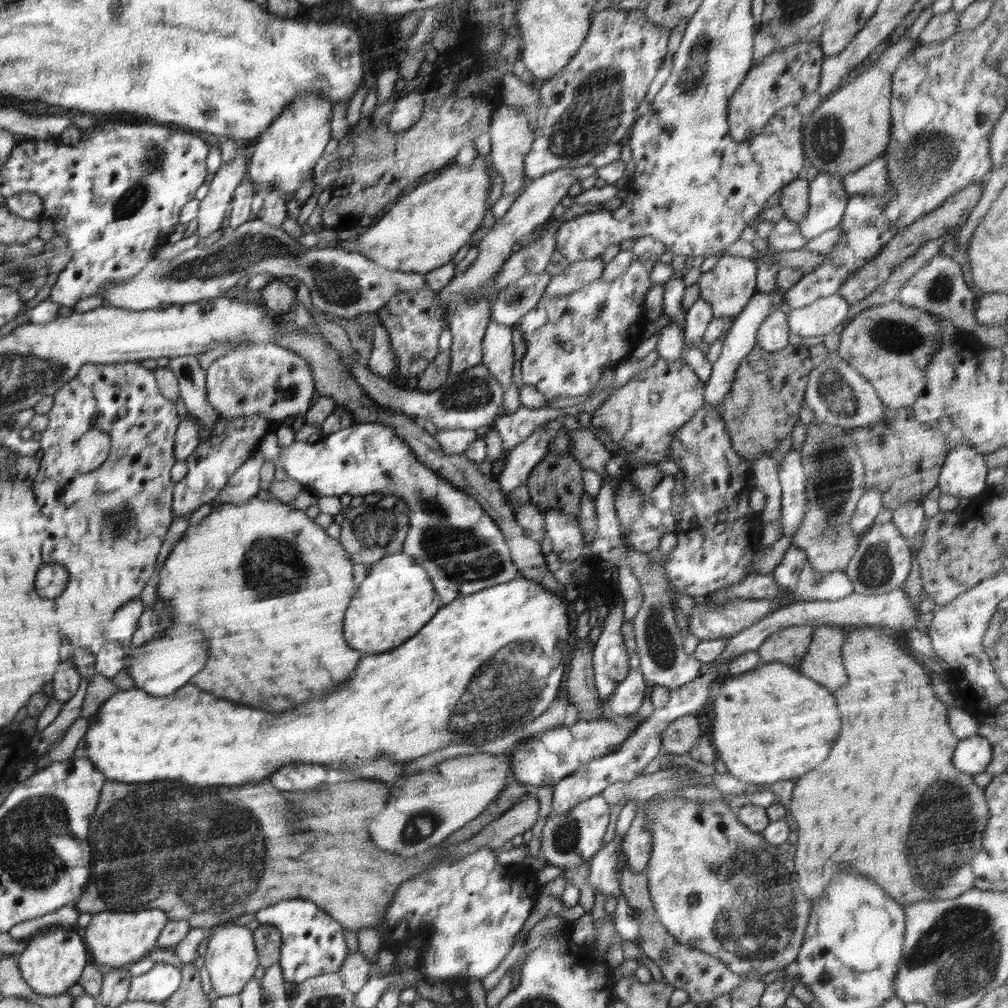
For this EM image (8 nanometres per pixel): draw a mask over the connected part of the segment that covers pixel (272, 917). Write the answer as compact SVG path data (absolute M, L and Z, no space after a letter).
M282 900L255 912L260 925L274 926L281 932L281 956L278 962L285 983L296 985L316 976L339 973L349 956L342 923L334 920L325 910L310 900Z

